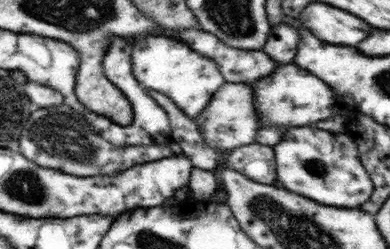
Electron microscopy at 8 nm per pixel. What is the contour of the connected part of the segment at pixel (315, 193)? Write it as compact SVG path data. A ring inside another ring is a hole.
M289 127L284 133L281 141L274 145L276 155L276 170L278 171L278 185L284 189L291 190L304 197L312 197L314 201L320 201L322 205L336 205L346 209L359 209L363 203L370 199L374 186L372 178L362 165L356 143L348 139L346 133L336 133L312 129L312 127Z

